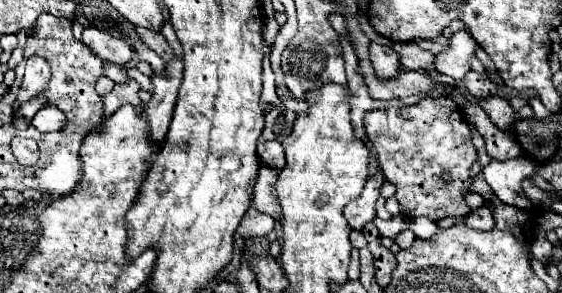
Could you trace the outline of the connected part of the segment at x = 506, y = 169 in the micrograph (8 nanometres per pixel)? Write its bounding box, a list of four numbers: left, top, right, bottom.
[481,156,539,208]

